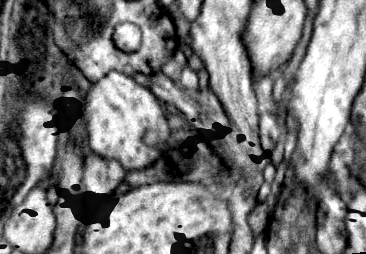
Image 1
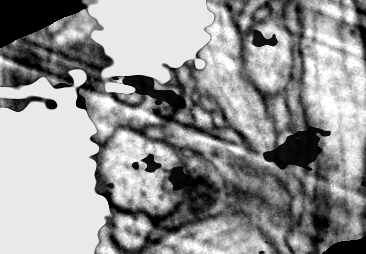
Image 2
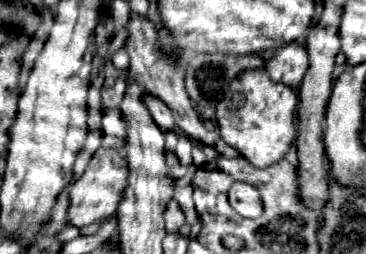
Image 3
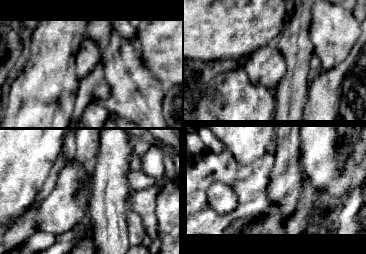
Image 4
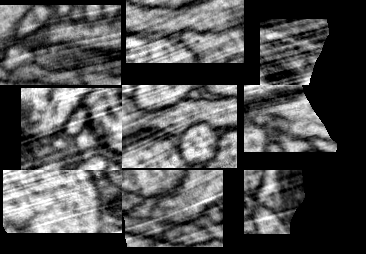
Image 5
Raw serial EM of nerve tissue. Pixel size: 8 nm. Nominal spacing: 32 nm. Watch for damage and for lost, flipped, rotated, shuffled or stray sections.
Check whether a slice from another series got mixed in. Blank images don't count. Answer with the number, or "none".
none

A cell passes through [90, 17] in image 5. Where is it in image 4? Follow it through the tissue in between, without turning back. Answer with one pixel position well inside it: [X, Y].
[136, 180]

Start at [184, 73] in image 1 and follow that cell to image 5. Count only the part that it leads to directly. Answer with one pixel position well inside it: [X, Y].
[95, 168]

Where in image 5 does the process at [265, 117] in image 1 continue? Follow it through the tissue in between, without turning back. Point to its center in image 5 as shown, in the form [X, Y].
[15, 53]

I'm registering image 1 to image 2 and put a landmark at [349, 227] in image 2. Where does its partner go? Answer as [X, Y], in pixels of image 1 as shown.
[304, 213]

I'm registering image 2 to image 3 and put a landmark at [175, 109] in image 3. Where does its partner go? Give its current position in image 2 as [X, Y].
[225, 152]

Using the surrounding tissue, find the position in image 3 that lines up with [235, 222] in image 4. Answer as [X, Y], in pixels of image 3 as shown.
[265, 226]

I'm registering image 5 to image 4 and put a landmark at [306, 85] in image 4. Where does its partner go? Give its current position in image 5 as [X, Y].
[219, 98]

